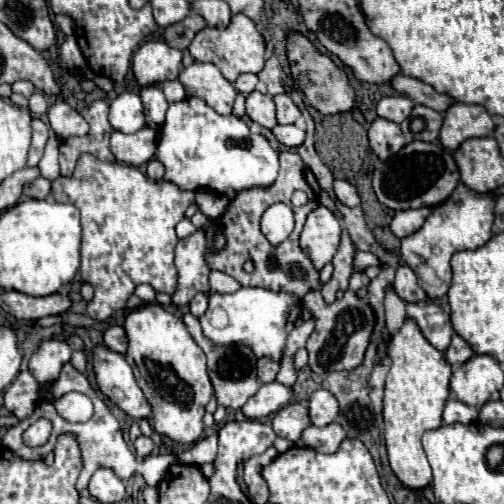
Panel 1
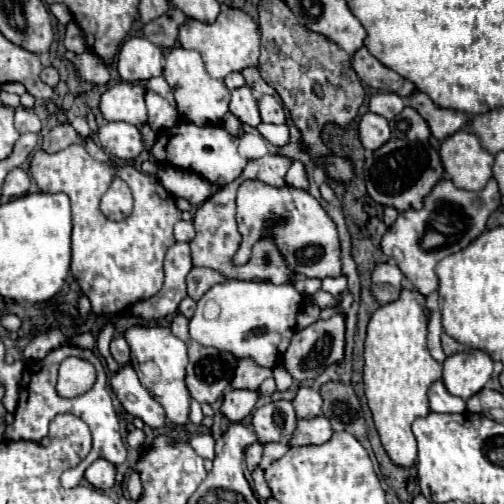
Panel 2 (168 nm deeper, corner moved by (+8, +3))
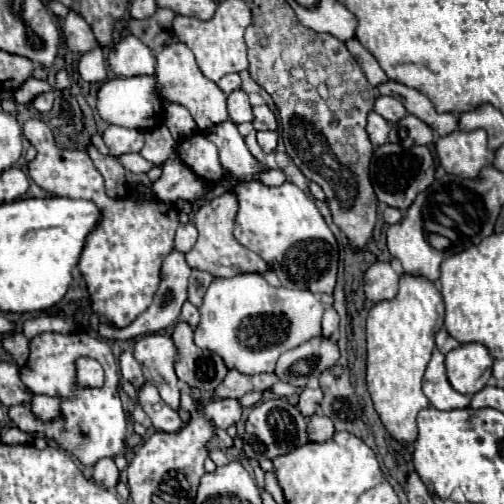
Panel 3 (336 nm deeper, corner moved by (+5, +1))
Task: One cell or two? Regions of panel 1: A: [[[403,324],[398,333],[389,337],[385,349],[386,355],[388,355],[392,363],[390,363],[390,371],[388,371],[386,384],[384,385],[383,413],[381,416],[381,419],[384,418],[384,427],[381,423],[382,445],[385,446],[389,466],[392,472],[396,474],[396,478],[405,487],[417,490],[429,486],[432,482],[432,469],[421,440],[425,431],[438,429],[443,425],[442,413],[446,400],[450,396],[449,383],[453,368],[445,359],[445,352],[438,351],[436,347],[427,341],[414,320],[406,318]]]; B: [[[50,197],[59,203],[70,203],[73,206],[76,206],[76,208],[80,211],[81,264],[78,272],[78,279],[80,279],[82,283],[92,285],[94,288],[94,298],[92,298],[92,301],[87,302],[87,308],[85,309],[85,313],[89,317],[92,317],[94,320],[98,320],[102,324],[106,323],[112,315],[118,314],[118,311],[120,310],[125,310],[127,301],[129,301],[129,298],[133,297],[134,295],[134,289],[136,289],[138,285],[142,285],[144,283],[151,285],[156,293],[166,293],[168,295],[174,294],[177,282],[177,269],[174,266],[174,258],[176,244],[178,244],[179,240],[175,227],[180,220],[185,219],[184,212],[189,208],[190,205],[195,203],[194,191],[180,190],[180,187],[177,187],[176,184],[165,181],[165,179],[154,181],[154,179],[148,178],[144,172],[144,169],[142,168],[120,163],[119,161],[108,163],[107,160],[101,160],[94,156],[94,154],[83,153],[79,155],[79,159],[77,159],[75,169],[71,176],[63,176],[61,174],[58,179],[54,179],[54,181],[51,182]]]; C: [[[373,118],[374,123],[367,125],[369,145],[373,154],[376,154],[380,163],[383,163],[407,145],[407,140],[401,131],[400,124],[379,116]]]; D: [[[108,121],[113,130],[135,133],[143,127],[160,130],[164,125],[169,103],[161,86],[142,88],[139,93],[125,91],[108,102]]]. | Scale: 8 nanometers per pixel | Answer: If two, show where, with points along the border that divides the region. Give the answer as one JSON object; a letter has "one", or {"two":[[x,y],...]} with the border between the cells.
{"A":"one","B":"one","C":"one","D":{"two":[[139,93],[143,109],[147,125]]}}

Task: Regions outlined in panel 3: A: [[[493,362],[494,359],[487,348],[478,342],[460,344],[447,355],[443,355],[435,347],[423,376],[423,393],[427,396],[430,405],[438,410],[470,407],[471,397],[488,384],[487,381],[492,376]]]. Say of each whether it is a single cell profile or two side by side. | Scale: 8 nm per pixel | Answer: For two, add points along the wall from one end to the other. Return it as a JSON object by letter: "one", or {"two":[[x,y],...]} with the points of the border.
{"A":{"two":[[445,355],[444,368],[448,381],[455,389],[470,397]]}}

